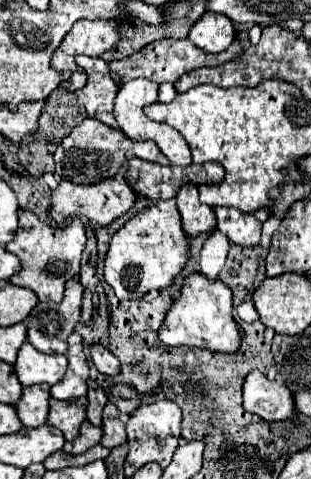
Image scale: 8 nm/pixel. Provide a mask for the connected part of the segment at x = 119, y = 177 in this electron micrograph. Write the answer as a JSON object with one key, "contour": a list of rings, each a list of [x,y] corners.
{"contour":[[[124,166],[124,172],[116,174],[114,178],[108,178],[104,182],[90,184],[90,186],[78,186],[78,184],[72,184],[68,180],[62,180],[60,188],[52,192],[52,212],[50,212],[50,216],[54,218],[54,222],[58,226],[64,226],[70,218],[78,218],[78,216],[84,216],[92,224],[98,224],[98,226],[110,226],[114,220],[124,216],[134,206],[134,202],[138,198],[124,176],[126,176],[126,166]]]}

